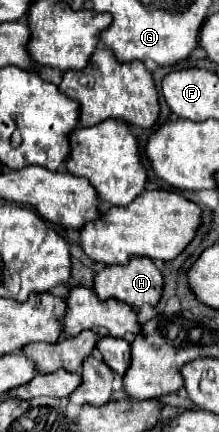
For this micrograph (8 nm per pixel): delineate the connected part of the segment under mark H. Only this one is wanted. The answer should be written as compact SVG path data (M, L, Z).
M148 257L130 259L128 265L104 267L94 277L94 293L134 307L156 305L162 297L164 275Z

